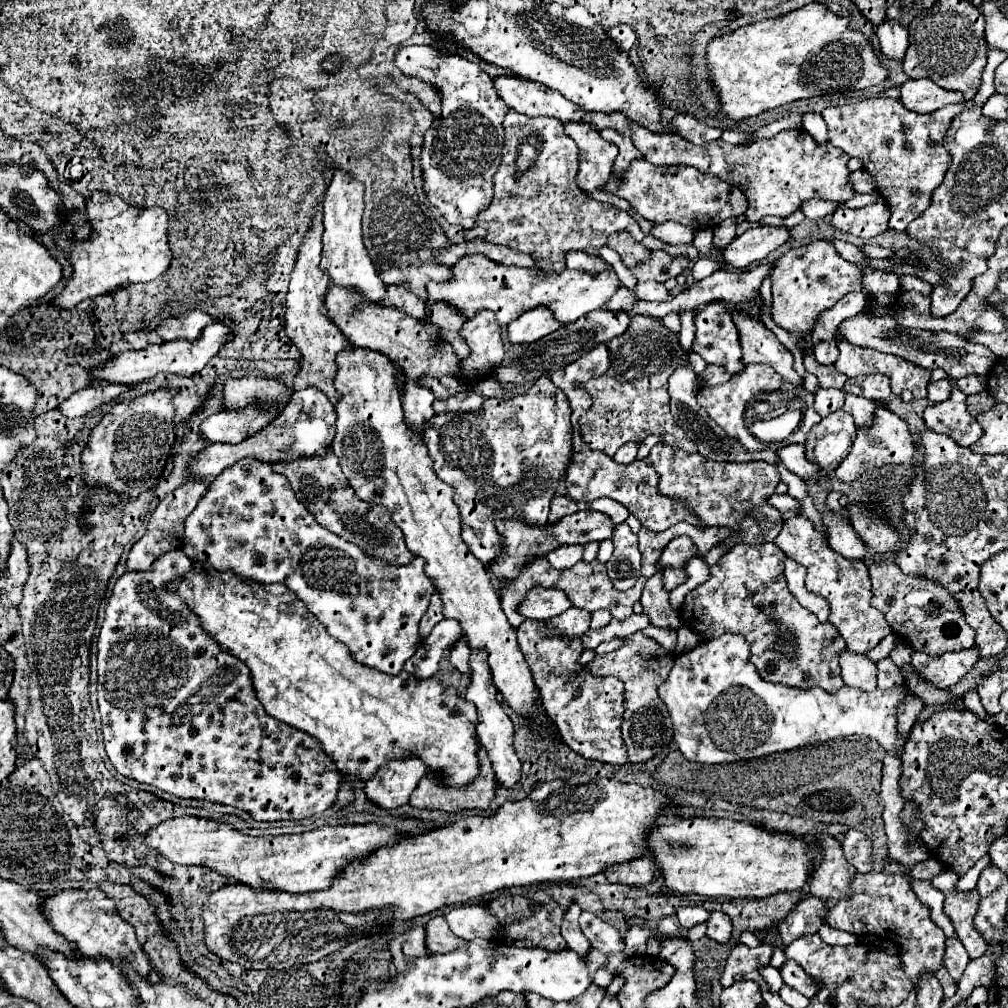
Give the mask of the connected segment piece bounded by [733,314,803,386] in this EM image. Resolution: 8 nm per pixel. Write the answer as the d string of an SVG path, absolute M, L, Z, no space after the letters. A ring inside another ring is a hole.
M733 314L733 320L741 334L745 364L767 364L787 382L793 382L797 386L803 384L803 378L793 370L793 354L777 340L771 330L763 326L761 320L745 314Z

